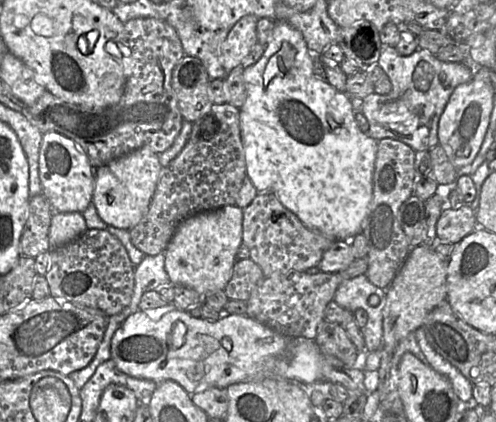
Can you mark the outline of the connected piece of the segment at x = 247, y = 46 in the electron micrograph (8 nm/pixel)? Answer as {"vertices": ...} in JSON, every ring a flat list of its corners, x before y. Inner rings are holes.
{"vertices":[[254,15,242,17,229,31,221,47,220,63,230,73,257,44,257,22]]}

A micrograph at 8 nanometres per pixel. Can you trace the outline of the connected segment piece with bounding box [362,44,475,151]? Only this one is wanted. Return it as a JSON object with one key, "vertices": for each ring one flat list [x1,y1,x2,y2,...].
{"vertices":[[382,44,377,64,390,79,392,90,385,95,372,93,363,99,362,114,369,123,369,136,378,141,384,138,398,140,409,145,415,151,430,151,439,144,439,120,452,92,458,85,470,82,475,70,471,70,463,63,442,62,435,55,419,48,409,56,402,56,395,47,384,44]]}

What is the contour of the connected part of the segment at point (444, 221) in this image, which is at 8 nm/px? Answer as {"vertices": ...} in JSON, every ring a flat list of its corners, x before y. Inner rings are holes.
{"vertices":[[469,205,445,209,437,222,437,237,443,242,458,244,477,229,476,213]]}

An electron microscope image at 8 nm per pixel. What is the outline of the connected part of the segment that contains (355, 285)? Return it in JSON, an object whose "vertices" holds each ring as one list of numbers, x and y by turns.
{"vertices":[[359,275,342,282,335,292,334,300,353,313,358,309,364,309,367,312,368,320,362,329,365,350,373,352,380,349,383,338,386,289,372,284,366,275]]}

